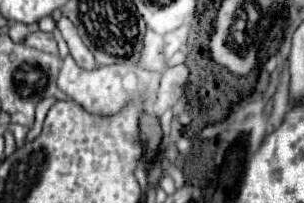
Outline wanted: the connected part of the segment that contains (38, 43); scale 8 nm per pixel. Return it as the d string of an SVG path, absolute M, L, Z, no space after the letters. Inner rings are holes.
M35 31L35 33L27 35L23 43L29 45L29 47L33 47L33 49L39 49L39 51L45 51L45 53L53 53L53 55L57 55L57 43L55 43L55 39L53 39L53 33Z

